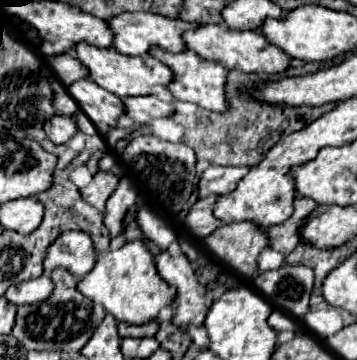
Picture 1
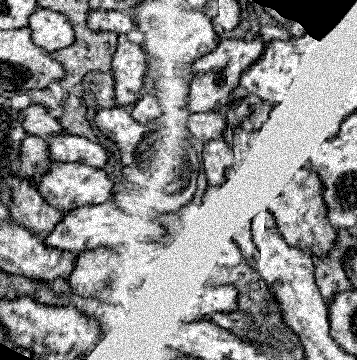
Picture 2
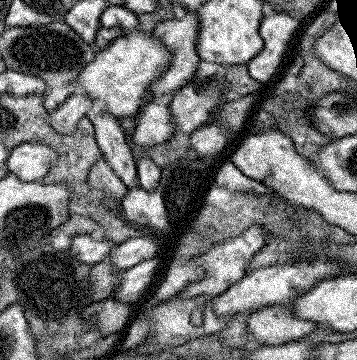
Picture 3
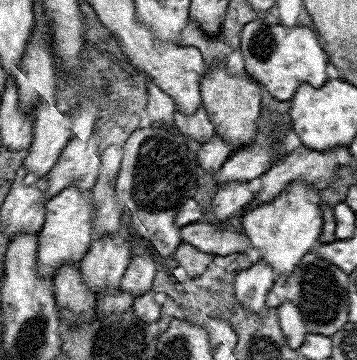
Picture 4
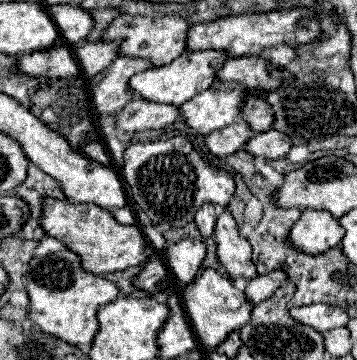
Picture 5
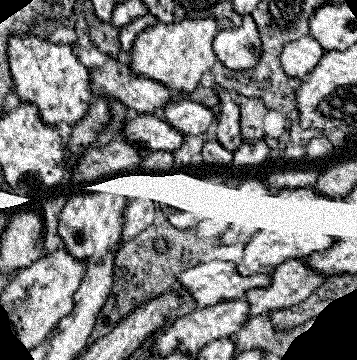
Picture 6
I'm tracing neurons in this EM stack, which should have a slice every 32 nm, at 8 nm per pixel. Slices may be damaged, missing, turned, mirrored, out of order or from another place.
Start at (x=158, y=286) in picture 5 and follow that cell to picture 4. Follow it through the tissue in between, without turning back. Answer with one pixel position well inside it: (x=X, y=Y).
(x=247, y=163)

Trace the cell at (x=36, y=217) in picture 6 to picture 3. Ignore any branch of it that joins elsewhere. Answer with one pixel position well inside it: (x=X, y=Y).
(x=338, y=113)

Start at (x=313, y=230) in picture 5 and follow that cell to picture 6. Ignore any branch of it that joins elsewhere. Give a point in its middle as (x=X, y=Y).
(x=301, y=56)

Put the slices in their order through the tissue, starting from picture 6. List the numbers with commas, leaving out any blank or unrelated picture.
6, 1, 4, 3, 2, 5

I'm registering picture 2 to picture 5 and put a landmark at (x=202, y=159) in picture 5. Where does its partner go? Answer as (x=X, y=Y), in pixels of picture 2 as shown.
(x=123, y=153)

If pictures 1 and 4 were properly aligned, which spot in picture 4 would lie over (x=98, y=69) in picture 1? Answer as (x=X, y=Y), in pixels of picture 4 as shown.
(x=61, y=257)

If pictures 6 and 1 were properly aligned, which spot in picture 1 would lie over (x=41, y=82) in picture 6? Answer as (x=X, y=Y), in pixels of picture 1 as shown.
(x=249, y=335)

